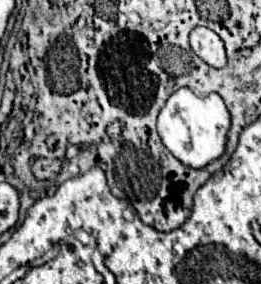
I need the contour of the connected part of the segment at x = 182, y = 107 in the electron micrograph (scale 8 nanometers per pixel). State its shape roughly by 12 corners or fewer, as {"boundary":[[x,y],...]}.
{"boundary":[[182,87],[158,115],[166,149],[200,169],[224,153],[218,93]]}

